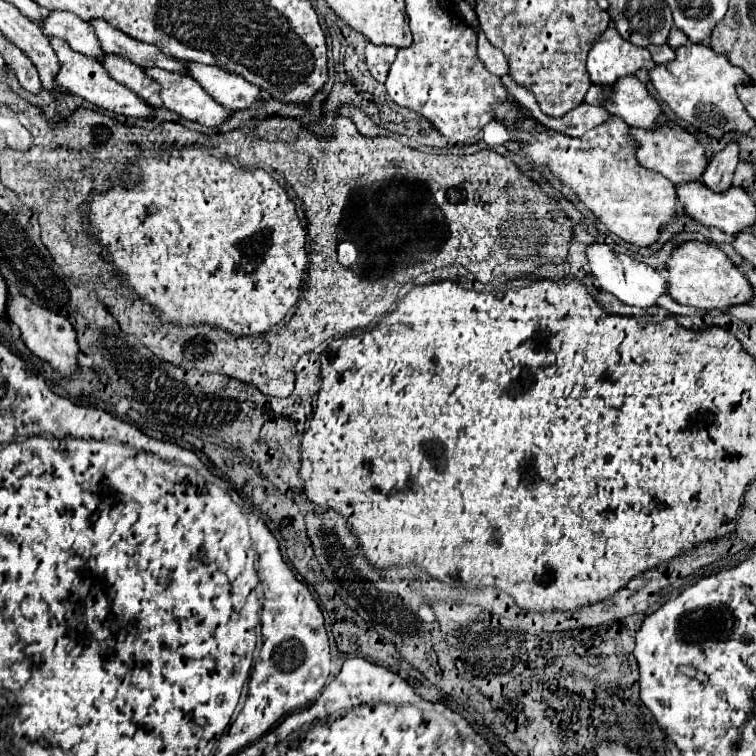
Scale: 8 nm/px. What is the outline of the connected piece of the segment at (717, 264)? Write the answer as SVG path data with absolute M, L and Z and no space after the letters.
M689 240L671 250L667 260L667 294L685 306L699 310L729 310L731 304L741 304L751 298L751 284L737 270L737 266L713 244Z

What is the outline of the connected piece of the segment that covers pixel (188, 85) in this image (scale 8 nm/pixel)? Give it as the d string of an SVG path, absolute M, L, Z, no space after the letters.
M143 68L143 72L161 86L159 96L163 106L187 120L213 128L231 114L231 110L209 98L207 92L189 76L179 72L165 72L161 68Z

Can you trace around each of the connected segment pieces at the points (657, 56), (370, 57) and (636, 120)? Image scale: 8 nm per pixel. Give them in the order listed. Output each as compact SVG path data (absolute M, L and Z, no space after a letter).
M651 44L651 46L647 46L647 50L651 52L655 64L669 62L669 60L673 60L673 56L675 56L675 52L673 52L667 44L663 44L663 46L655 46L655 44Z
M367 42L367 46L365 46L365 58L367 58L369 72L373 74L373 78L377 82L385 82L389 66L393 64L396 55L397 48L393 48L393 46L375 46L375 44Z
M635 76L619 78L613 88L593 84L585 96L585 102L603 106L609 114L623 118L629 126L655 128L659 124L661 108L649 96L645 84L641 84Z

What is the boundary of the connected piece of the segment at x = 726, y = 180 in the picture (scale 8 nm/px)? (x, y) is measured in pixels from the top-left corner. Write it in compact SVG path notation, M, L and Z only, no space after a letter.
M731 140L721 152L717 152L711 158L701 182L707 184L709 188L713 188L715 192L723 192L725 188L731 186L737 164L739 164L739 144L735 140Z

